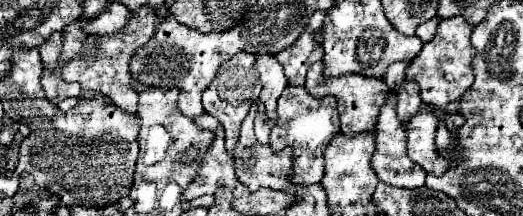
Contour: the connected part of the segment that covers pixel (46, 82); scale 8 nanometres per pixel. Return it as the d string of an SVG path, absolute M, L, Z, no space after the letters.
M44 67L44 73L42 73L40 83L42 83L44 95L46 95L50 101L54 101L54 103L58 103L58 101L62 101L62 99L66 99L66 97L78 97L80 91L82 91L76 83L66 83L66 81L62 81L62 79L58 77L58 69L52 71L52 69L46 69L46 67Z

